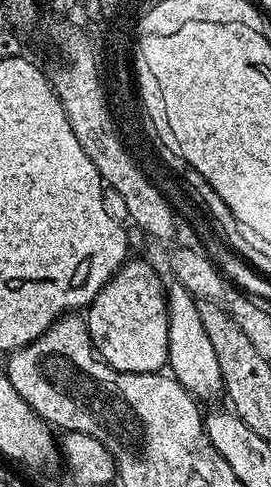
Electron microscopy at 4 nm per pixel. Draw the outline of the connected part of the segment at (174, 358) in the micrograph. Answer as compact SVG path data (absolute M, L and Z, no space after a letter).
M177 281L171 282L165 288L166 310L168 317L168 371L174 380L182 386L189 395L199 401L214 399L223 394L220 364L216 362L216 353L212 350L212 340L209 339L204 324L200 322L198 312L199 300L195 299L184 285Z

